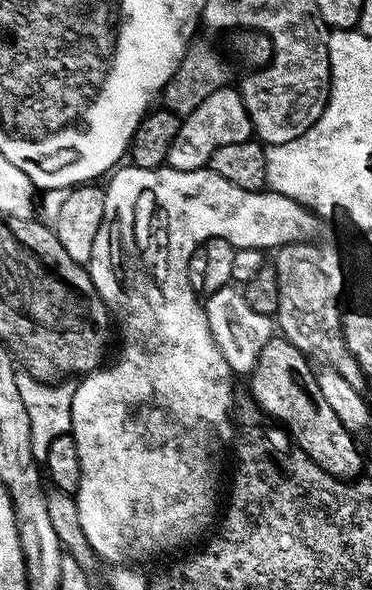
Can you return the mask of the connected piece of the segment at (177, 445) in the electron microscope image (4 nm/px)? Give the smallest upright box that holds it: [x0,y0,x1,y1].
[71,164,322,564]

